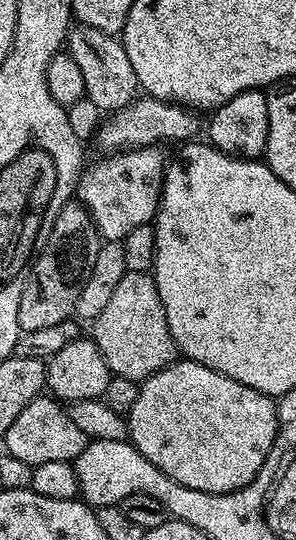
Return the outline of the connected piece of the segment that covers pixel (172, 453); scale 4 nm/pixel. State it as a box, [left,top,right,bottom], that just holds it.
[126,359,278,493]

